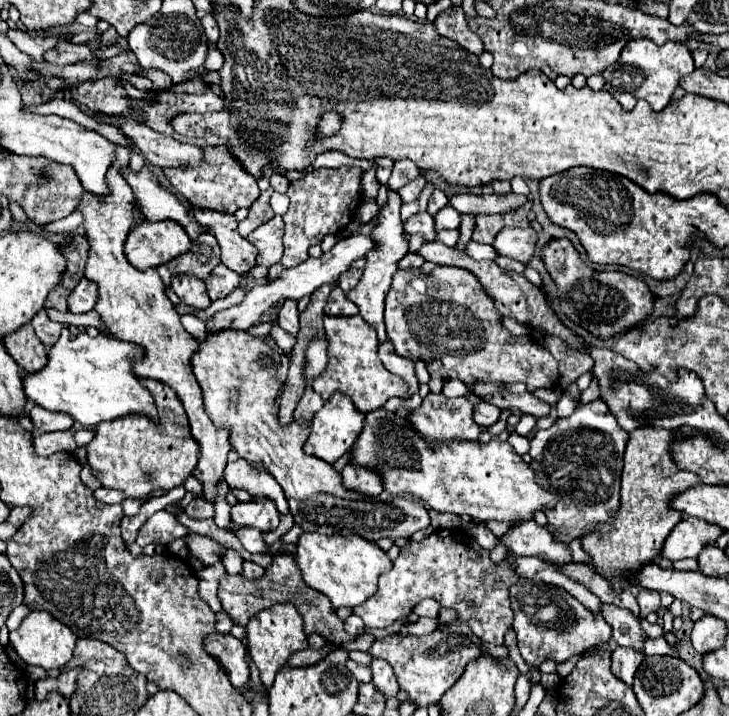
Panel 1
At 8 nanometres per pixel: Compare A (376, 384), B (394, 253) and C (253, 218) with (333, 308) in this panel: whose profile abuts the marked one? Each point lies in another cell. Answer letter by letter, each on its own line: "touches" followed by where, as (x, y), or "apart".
A: touches (341, 315)
B: touches (353, 302)
C: apart

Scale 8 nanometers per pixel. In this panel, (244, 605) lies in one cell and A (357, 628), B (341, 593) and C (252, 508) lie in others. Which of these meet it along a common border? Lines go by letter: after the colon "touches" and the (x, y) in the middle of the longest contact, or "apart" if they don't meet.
A: touches (345, 628)
B: touches (310, 586)
C: apart

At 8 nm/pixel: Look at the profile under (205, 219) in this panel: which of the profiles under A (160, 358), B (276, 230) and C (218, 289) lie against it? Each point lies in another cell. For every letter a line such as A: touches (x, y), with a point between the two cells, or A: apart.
A: apart
B: touches (255, 248)
C: touches (230, 268)

